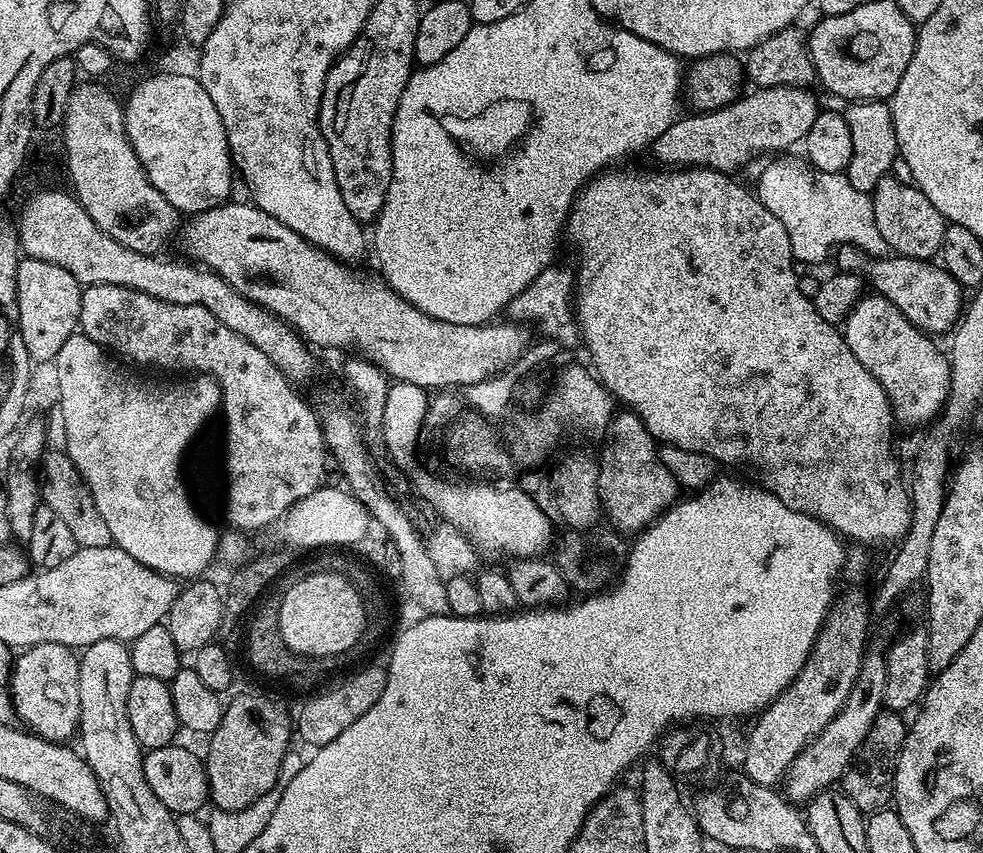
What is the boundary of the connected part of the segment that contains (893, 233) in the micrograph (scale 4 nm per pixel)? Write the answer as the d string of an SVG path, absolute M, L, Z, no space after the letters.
M889 174L870 193L874 222L878 222L882 238L886 238L889 249L895 255L931 261L943 244L946 221L942 214L938 214L938 210L934 210L934 202L930 202L930 198L926 198L920 188L907 179L904 180L899 180L896 174Z

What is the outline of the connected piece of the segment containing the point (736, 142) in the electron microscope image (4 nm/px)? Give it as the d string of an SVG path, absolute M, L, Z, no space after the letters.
M776 86L774 88L756 88L749 96L741 95L722 108L712 112L697 112L692 116L681 115L653 142L650 155L657 160L657 165L665 169L674 168L712 168L715 172L736 174L743 164L751 162L755 156L764 156L767 152L784 154L787 148L799 145L810 134L810 126L814 126L814 118L822 110L822 104L816 101L816 96L807 87L791 88Z

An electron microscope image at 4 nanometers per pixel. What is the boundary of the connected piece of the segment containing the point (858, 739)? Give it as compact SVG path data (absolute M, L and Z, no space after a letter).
M869 651L865 655L858 678L842 706L842 710L818 733L804 751L798 754L788 767L788 775L784 777L782 784L786 789L786 795L793 802L807 802L812 797L831 789L832 784L841 779L852 763L860 744L866 738L870 726L876 715L882 711L884 702L884 687L886 686L886 656L883 651Z

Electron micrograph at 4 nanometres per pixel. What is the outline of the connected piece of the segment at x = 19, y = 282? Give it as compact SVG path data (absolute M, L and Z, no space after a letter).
M24 258L16 266L16 301L18 302L18 324L22 334L22 342L26 342L26 354L37 365L55 361L58 350L77 331L80 323L80 293L82 285L70 274L70 270L62 270L62 266L54 266L54 262L42 262Z

